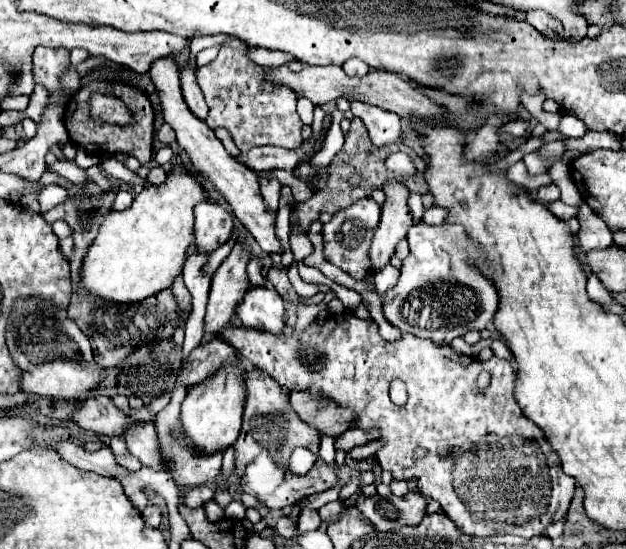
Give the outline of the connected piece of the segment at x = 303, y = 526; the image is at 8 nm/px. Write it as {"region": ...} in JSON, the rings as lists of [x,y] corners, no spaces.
{"region":[[[301,509],[299,513],[299,533],[313,531],[319,527],[319,513],[315,509]]]}

